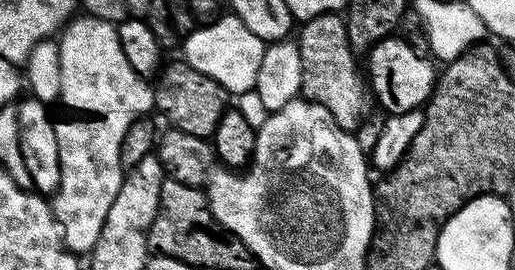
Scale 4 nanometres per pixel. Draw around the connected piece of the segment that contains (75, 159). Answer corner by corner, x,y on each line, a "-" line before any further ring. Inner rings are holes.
76,16
71,19
59,31
58,45
60,48
60,59
62,60
62,82
60,88
59,105
64,105
64,119
55,123
57,144
58,144
58,160
61,168
60,186
57,187
55,193
51,195
50,205
52,214
56,218
56,222
60,225
60,233
64,239
64,245
73,252
91,251
95,246
98,236
102,232
102,224
106,224
106,212
110,212
110,204
114,204
114,196
118,196
118,188
124,183
125,171
120,164
120,145
122,144
122,136
126,136
126,132
130,128
132,122
137,121
138,116
144,116
149,109
154,106
154,90
151,85
148,86
141,74
131,67
130,61
127,60
123,52
122,44
119,42
119,32
117,27
111,22
102,20
101,18
93,18
91,16

